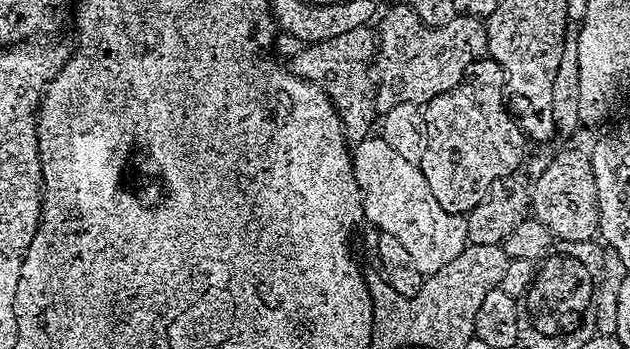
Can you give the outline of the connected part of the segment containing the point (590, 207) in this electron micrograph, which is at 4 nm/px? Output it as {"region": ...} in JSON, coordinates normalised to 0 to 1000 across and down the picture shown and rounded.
{"region":[[[894,430],[862,490],[856,499],[849,533],[841,547],[843,602],[846,622],[865,653],[871,653],[876,685],[887,682],[895,699],[910,693],[935,693],[949,673],[951,665],[951,599],[948,596],[948,527],[941,516],[941,481],[938,479],[938,444],[927,430]]]}

